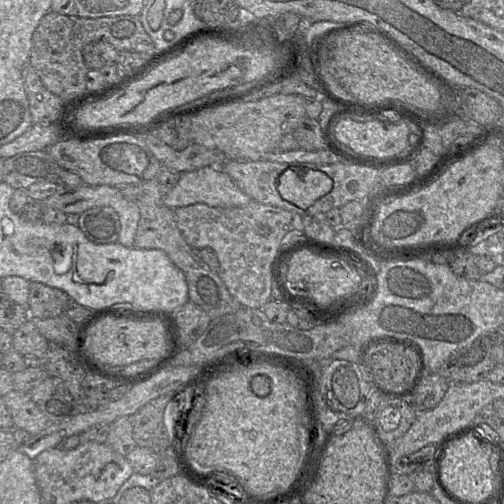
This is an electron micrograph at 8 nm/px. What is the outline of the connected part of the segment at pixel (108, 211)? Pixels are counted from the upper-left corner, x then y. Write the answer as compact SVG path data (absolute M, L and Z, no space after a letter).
M97 206L82 212L77 226L94 243L107 244L118 241L119 216L109 206Z

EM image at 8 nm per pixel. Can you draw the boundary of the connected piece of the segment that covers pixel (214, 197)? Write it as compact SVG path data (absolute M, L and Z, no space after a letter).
M205 166L180 173L177 184L162 196L163 203L172 209L195 203L212 207L240 207L251 200L218 166Z

